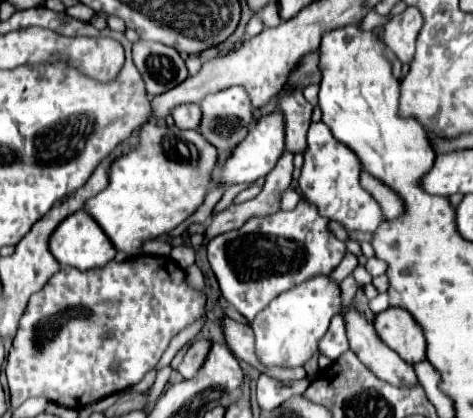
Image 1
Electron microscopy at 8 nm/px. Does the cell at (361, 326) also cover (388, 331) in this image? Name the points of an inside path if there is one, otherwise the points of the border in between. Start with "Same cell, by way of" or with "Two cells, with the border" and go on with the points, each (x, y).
Two cells, with the border (372, 321), (373, 327), (376, 329), (381, 341), (384, 341), (385, 345), (393, 349), (403, 361), (412, 364)

